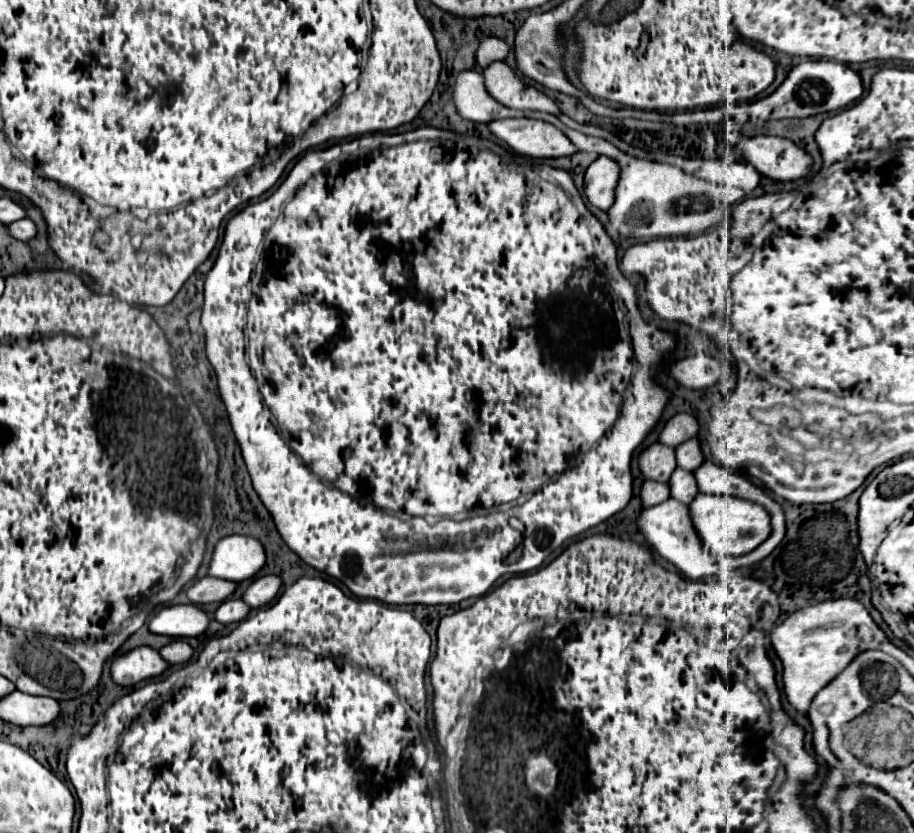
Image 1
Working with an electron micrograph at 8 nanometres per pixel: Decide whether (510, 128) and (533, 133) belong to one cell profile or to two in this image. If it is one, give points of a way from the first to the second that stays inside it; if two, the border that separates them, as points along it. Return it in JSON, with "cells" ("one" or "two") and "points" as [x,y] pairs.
{"cells":"one","points":[[528,125],[531,133]]}

